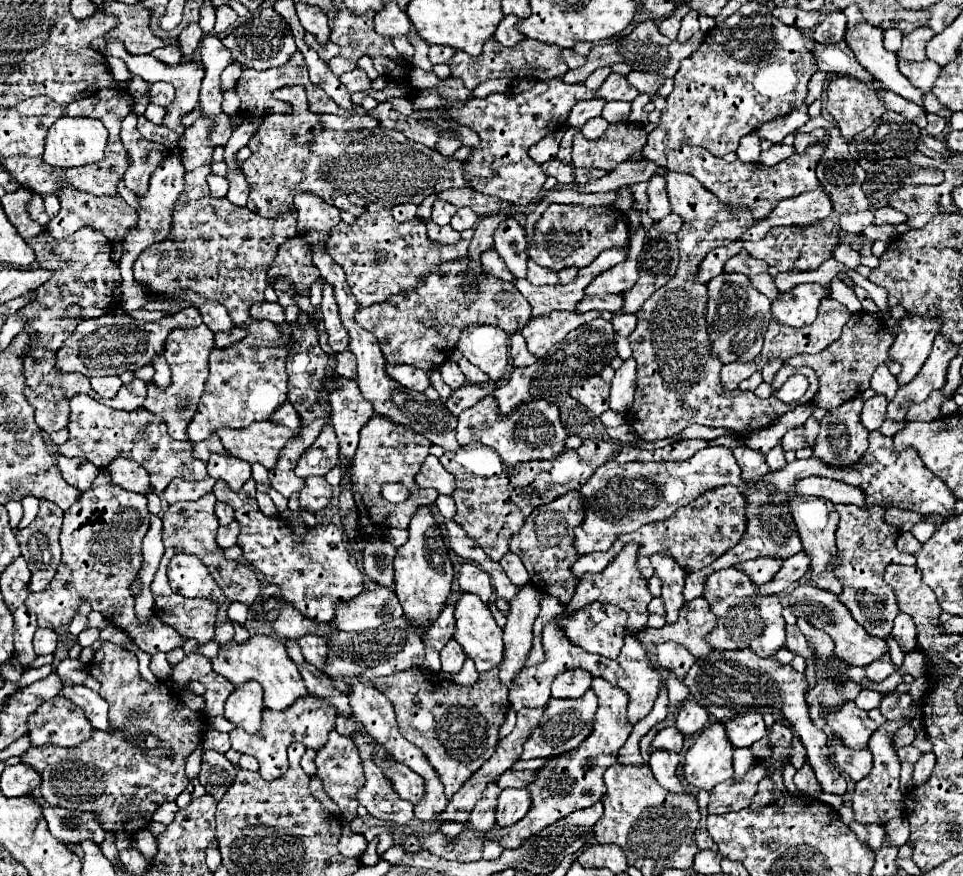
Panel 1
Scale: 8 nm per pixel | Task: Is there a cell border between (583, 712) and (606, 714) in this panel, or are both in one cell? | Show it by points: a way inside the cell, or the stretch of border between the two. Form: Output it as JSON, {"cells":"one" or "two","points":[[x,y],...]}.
{"cells":"two","points":[[573,751],[573,749],[578,749],[579,745],[582,745],[583,741],[587,740],[587,737],[591,736],[594,729],[598,697],[591,688]]}

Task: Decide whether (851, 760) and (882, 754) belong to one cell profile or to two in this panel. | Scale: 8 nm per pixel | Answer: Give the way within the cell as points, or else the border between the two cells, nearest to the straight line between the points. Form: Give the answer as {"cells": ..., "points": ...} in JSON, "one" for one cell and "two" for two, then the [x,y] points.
{"cells":"two","points":[[857,783],[859,781],[862,781],[865,777],[867,777],[867,775],[869,775],[873,768],[873,756],[868,748]]}

